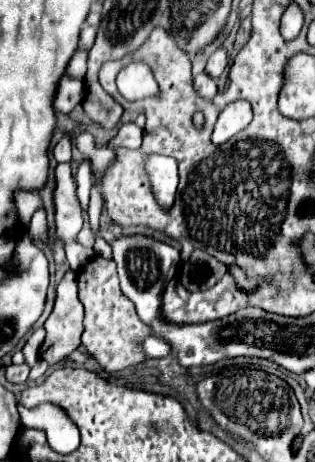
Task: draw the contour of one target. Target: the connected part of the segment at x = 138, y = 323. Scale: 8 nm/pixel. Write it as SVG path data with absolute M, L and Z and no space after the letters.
M92 256L85 266L78 270L78 296L84 304L84 338L88 354L96 358L96 362L106 372L120 372L124 368L142 364L148 356L142 350L142 342L148 336L154 336L152 328L144 324L130 300L120 290L119 278L114 260L104 260L102 256Z

